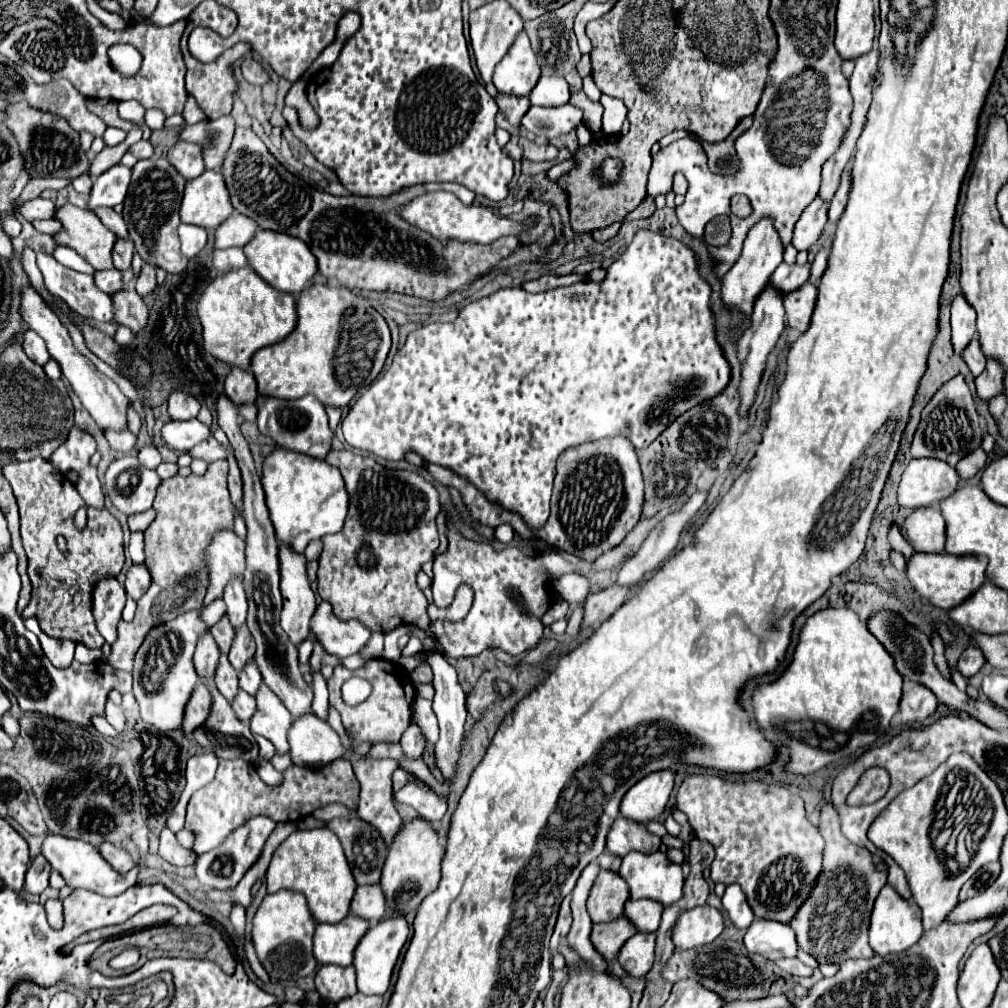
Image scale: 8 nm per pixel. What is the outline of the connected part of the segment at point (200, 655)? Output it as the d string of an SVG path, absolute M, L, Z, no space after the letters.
M207 633L199 639L193 659L195 659L197 675L205 677L205 679L213 679L215 669L217 669L217 661L219 661L219 647L217 647L215 639L211 637L211 633Z

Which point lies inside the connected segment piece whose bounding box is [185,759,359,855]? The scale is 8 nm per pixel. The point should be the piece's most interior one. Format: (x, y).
(236, 794)

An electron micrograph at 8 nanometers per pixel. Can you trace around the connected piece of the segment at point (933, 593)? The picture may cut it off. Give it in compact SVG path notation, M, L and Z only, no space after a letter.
M915 553L907 561L907 579L913 589L931 601L939 609L953 609L969 599L983 583L985 583L985 567L987 557L983 555L949 555L949 553Z

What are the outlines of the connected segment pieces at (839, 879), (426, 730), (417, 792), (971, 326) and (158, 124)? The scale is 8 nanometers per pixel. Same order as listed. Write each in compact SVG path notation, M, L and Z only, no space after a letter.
M831 803L821 809L819 831L825 839L823 873L819 873L811 897L807 897L799 913L795 913L795 921L791 921L797 943L805 953L813 955L819 965L843 963L847 959L871 959L875 953L867 943L869 917L879 891L887 883L887 873L875 869L873 855L867 849L843 837L839 811Z
M417 697L415 703L413 703L413 711L415 711L413 719L419 725L423 737L429 743L437 743L437 739L439 739L439 727L437 727L437 717L435 717L435 713L431 709L431 701L425 701L425 699Z
M407 783L401 791L395 793L395 799L401 801L401 803L411 805L421 817L425 817L429 821L441 821L445 811L447 811L447 805L441 797L423 791L415 783Z
M959 295L955 297L951 305L951 329L953 329L953 349L957 355L963 353L963 349L975 339L975 309Z
M147 109L145 111L145 123L151 130L162 129L166 119L167 115L163 111L159 111L159 109Z

